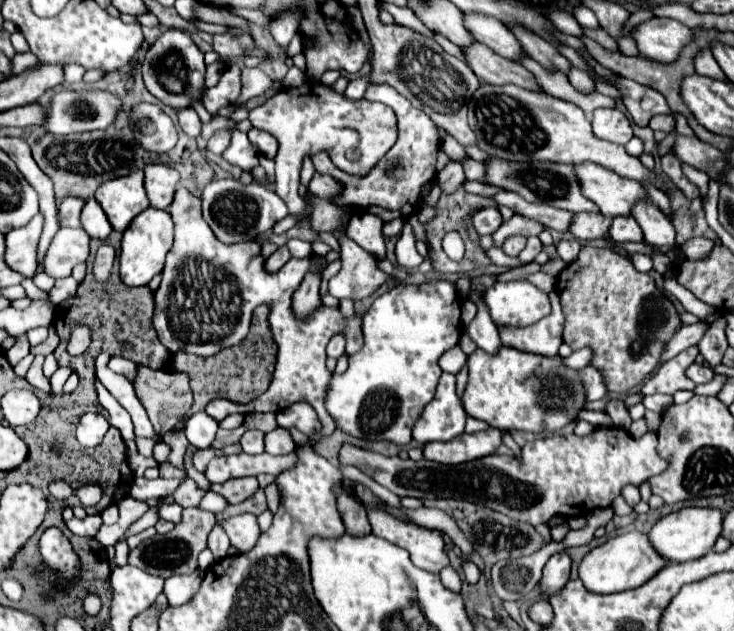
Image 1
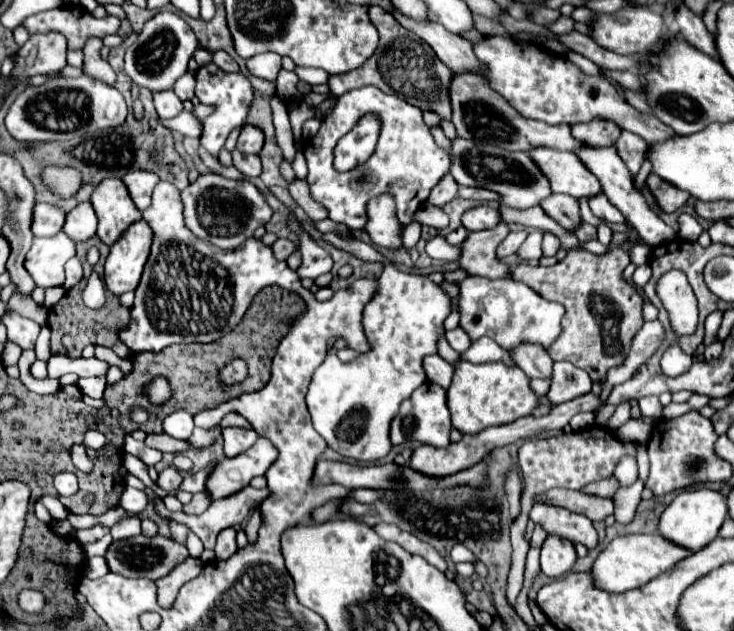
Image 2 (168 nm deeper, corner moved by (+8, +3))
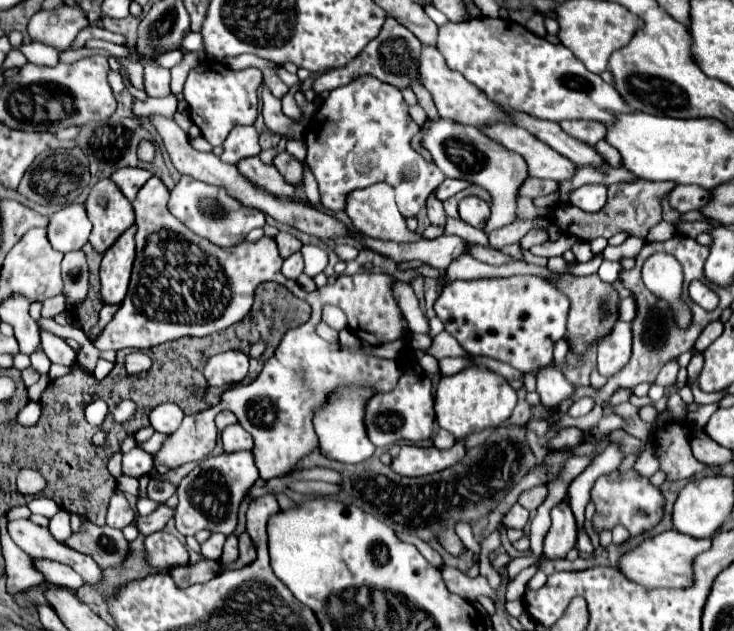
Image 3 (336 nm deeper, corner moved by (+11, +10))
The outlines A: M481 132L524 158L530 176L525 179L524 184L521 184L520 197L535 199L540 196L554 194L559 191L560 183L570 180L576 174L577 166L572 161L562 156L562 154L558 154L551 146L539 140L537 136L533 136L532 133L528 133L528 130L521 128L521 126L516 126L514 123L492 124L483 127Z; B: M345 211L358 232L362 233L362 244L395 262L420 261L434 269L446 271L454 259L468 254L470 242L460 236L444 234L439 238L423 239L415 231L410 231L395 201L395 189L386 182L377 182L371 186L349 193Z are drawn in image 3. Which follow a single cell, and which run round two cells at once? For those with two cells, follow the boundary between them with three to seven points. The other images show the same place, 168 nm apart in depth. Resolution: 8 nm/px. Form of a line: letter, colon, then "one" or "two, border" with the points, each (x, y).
A: two, border (530, 176), (553, 179), (558, 185)
B: two, border (363, 236), (372, 236), (375, 239), (400, 243), (421, 238)

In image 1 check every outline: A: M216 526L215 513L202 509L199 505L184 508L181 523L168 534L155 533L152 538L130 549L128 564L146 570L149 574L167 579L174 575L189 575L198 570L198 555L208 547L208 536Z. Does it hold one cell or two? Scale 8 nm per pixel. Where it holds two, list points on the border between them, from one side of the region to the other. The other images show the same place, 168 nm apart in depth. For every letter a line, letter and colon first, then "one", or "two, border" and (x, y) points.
A: one

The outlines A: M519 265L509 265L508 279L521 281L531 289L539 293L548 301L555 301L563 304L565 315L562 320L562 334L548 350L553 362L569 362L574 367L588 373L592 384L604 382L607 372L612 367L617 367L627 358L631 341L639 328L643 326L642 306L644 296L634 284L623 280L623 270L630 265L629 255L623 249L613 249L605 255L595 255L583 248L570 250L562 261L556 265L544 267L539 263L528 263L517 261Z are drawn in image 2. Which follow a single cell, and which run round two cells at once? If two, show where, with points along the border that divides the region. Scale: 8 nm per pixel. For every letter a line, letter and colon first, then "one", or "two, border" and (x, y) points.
A: one

